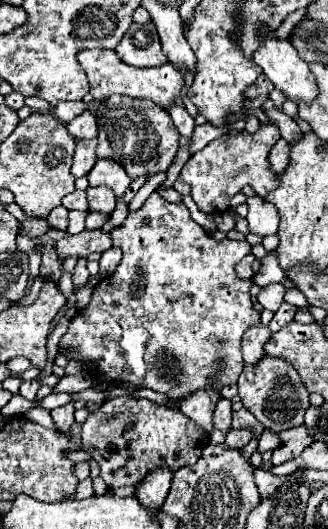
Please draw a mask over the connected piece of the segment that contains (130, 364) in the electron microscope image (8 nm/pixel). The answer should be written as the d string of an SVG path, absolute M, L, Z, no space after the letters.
M152 192L150 198L142 204L142 208L138 212L128 214L128 218L122 222L122 226L114 228L110 232L112 244L118 246L124 256L120 266L114 270L114 274L110 274L108 278L100 280L98 286L92 292L92 300L86 308L78 310L76 316L70 320L68 332L62 336L60 340L60 352L68 358L68 360L78 360L78 362L92 362L94 364L94 374L102 374L108 382L126 382L130 386L142 386L142 388L152 388L160 394L166 394L170 398L170 402L174 404L174 408L180 408L180 402L184 398L188 398L190 394L198 392L198 390L214 390L220 394L222 386L226 384L234 384L244 368L244 360L242 360L242 352L240 352L240 340L242 334L252 328L252 326L260 326L260 312L254 310L252 298L250 298L250 288L252 288L252 278L244 280L236 274L236 264L250 254L252 246L246 240L214 240L208 232L204 232L192 218L190 212L184 204L172 204L166 202L158 192Z

